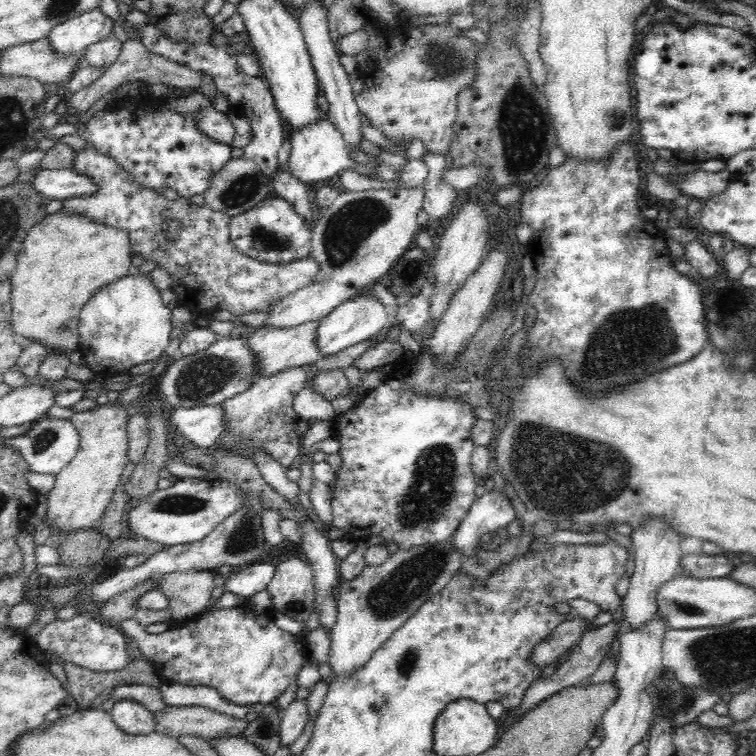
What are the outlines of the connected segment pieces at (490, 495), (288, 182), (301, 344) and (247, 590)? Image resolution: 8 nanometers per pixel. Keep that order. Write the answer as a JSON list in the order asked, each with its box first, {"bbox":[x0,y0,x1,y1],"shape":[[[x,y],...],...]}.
[{"bbox":[454,489,516,558],"shape":[[[496,489],[492,492],[486,491],[472,503],[454,532],[454,548],[462,553],[462,558],[471,557],[480,547],[482,542],[478,540],[483,534],[495,535],[498,528],[506,528],[510,522],[516,520],[516,510],[504,492]]]},{"bbox":[271,168,312,224],"shape":[[[289,168],[275,169],[272,174],[271,190],[276,196],[287,200],[296,208],[296,212],[304,216],[308,224],[312,222],[312,211],[310,210],[310,186],[308,183],[296,179]]]},{"bbox":[247,319,322,379],"shape":[[[320,319],[304,321],[291,327],[259,327],[251,334],[247,340],[249,348],[260,357],[259,373],[261,379],[278,374],[288,368],[296,366],[306,367],[322,358],[319,350],[318,341],[316,341],[316,328],[320,326]]]},{"bbox":[223,562,276,599],"shape":[[[272,562],[248,564],[244,570],[230,574],[230,578],[223,584],[224,592],[234,592],[246,599],[254,596],[257,592],[266,590],[276,568]]]}]

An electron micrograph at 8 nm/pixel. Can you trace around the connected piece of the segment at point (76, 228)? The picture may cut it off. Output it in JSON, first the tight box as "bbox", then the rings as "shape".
{"bbox":[10,212,132,351],"shape":[[[80,212],[46,215],[26,234],[10,278],[12,329],[46,348],[79,351],[77,322],[81,308],[99,288],[132,270],[128,231],[98,223]]]}

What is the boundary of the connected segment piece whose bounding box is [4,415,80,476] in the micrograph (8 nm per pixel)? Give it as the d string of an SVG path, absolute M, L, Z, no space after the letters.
M44 416L33 423L33 427L23 435L4 441L5 446L14 446L30 465L30 472L36 474L53 474L56 476L78 452L80 433L75 425L68 420Z

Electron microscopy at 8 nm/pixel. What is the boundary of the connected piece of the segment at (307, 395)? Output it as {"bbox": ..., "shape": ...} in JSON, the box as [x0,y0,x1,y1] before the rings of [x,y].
{"bbox":[294,387,336,424],"shape":[[[305,387],[294,400],[294,411],[301,419],[302,424],[310,424],[314,421],[331,421],[336,412],[332,403],[325,400],[321,393],[313,388]]]}

